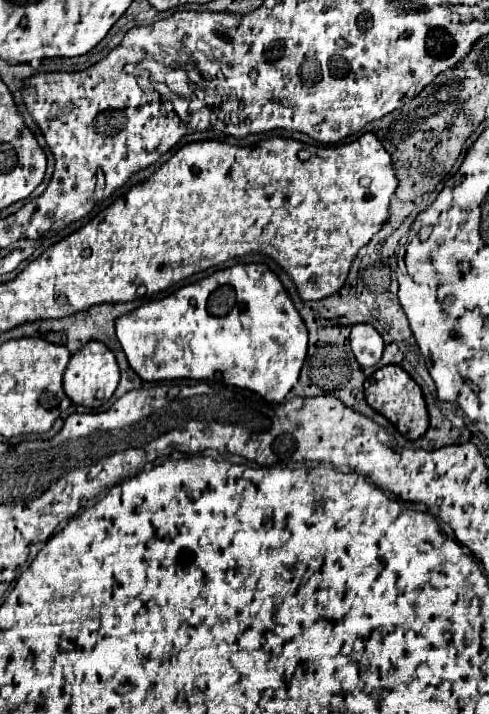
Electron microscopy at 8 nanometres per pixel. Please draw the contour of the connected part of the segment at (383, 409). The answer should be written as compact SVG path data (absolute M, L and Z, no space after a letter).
M395 364L379 368L371 376L371 380L365 382L365 400L373 410L377 410L381 416L385 416L407 440L421 438L429 426L429 416L427 416L421 388L403 368L399 368Z

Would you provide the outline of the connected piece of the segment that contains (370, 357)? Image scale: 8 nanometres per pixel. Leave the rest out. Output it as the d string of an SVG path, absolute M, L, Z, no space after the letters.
M355 324L351 328L351 350L363 368L375 366L383 354L383 338L371 324Z

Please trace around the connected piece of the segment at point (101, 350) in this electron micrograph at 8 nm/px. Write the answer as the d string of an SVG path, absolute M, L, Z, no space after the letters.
M89 342L89 346L83 346L77 354L71 356L71 364L65 370L63 376L63 388L65 394L71 398L73 404L87 406L87 408L97 408L103 406L115 392L119 384L119 366L113 356L113 352L103 346L101 342Z

